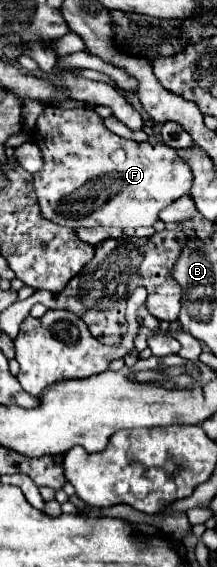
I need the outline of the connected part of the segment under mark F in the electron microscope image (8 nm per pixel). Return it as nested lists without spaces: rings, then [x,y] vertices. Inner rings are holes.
[[[46,107],[36,121],[36,129],[30,137],[42,153],[42,169],[32,177],[36,201],[44,219],[78,229],[78,227],[152,227],[158,221],[160,209],[168,207],[178,197],[186,195],[192,187],[192,173],[188,165],[176,155],[176,149],[164,145],[162,141],[136,143],[110,133],[102,117],[92,109],[58,109]]]

